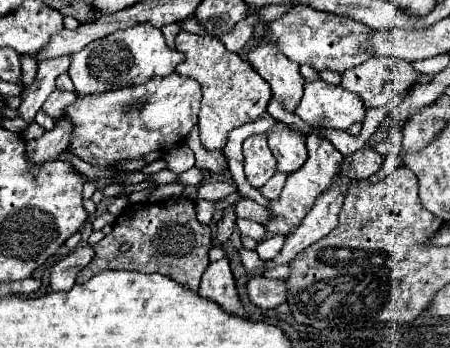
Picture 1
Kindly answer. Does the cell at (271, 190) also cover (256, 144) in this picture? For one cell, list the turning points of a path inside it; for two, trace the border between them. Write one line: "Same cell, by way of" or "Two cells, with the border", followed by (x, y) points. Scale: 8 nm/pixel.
Two cells, with the border (260, 189), (269, 181), (269, 179), (271, 179), (271, 177), (273, 177), (276, 171)

